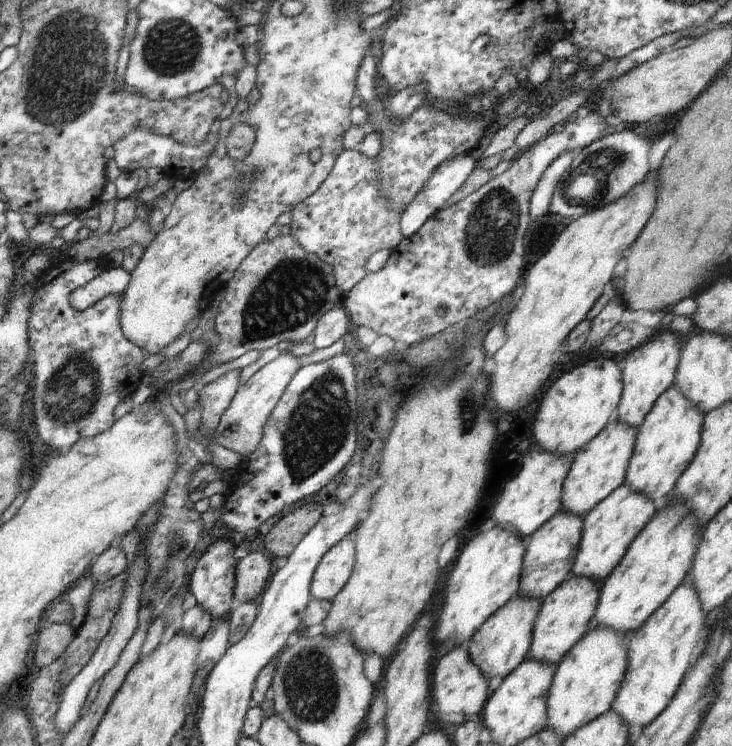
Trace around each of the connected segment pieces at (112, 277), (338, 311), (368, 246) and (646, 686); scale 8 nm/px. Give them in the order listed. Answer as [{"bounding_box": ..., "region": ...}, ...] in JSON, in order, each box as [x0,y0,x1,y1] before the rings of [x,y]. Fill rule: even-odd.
[{"bounding_box":[70,267,131,310],"region":[[[119,267],[108,268],[106,272],[95,277],[84,287],[79,287],[71,293],[70,303],[79,310],[85,310],[111,295],[121,295],[129,286],[131,272]]]},{"bounding_box":[314,305,350,349],"region":[[[343,305],[326,312],[314,330],[315,348],[324,349],[339,342],[350,331],[350,322],[350,316]]]},{"bounding_box":[290,149,405,294],"region":[[[345,149],[338,156],[330,177],[323,182],[321,188],[298,204],[291,213],[290,234],[308,253],[318,254],[319,258],[334,268],[338,287],[343,294],[353,290],[369,274],[367,260],[372,254],[383,249],[397,249],[405,238],[401,228],[404,210],[399,212],[392,207],[387,194],[383,192],[379,161],[355,149]]]},{"bounding_box":[614,580,705,728],"region":[[[685,580],[645,624],[626,634],[630,666],[615,699],[614,709],[627,724],[639,724],[645,728],[669,706],[685,670],[689,668],[699,640],[697,634],[703,624],[705,611],[699,602],[698,592]]]}]

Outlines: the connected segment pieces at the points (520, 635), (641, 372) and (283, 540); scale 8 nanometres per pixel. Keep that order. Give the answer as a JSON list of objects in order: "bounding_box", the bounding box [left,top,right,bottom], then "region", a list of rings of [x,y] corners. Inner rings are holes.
[{"bounding_box":[467,594,542,680],"region":[[[517,594],[485,621],[482,628],[467,642],[471,658],[488,679],[501,676],[505,680],[528,658],[534,641],[535,621],[538,620],[542,606],[541,599]]]},{"bounding_box":[616,330,681,428],"region":[[[670,330],[657,332],[642,345],[625,353],[624,359],[620,359],[625,361],[625,367],[622,370],[624,391],[616,414],[620,421],[639,428],[646,421],[646,416],[654,408],[658,398],[671,388],[681,356],[680,339],[681,336]]]},{"bounding_box":[265,503,323,558],"region":[[[307,503],[285,515],[265,536],[271,557],[289,558],[323,516],[323,506]]]}]

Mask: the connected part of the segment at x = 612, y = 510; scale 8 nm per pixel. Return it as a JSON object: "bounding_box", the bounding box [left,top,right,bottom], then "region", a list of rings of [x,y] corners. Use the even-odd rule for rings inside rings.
{"bounding_box":[573,483,658,583],"region":[[[627,483],[611,493],[585,515],[582,541],[573,573],[597,579],[600,583],[605,582],[605,579],[618,568],[631,543],[646,528],[651,517],[658,512],[658,505],[646,494],[634,491]]]}

